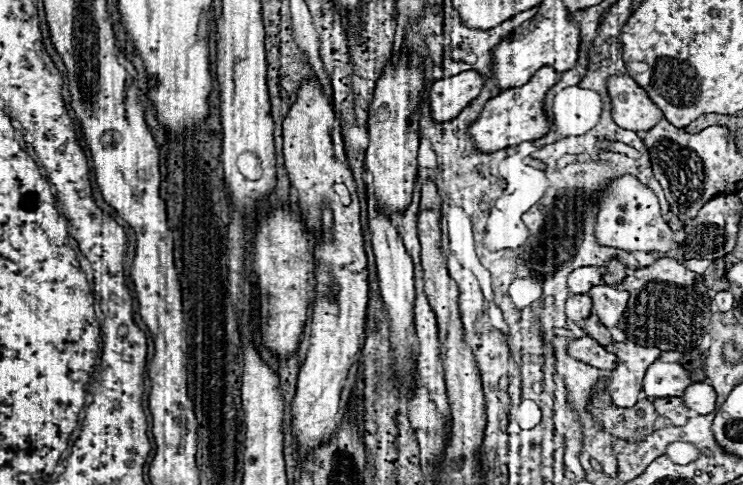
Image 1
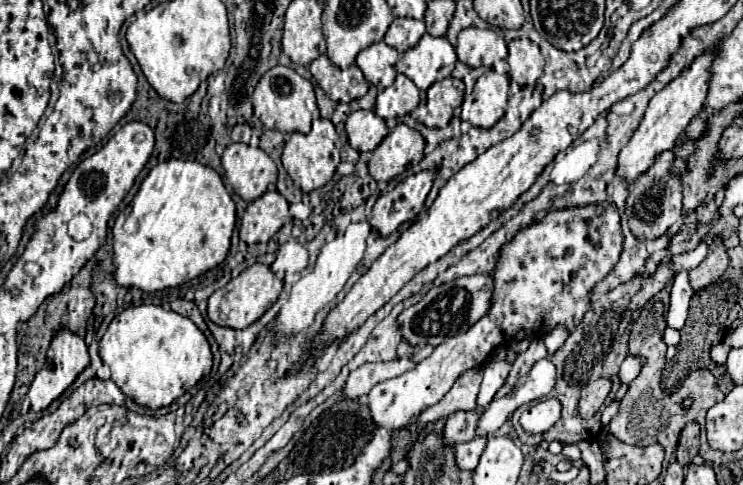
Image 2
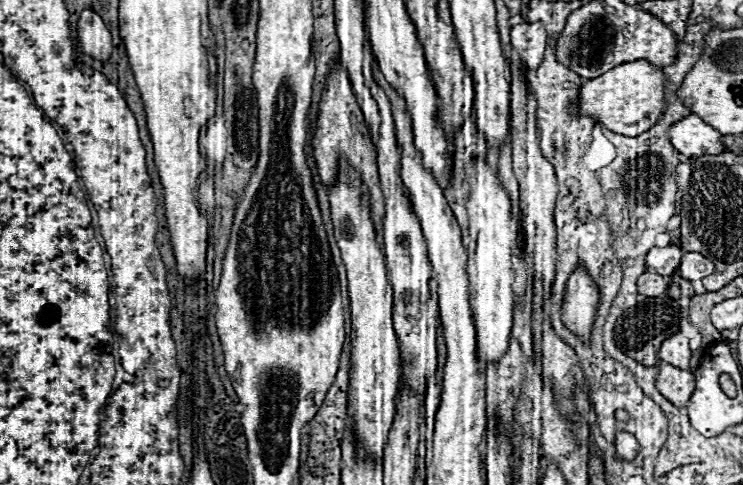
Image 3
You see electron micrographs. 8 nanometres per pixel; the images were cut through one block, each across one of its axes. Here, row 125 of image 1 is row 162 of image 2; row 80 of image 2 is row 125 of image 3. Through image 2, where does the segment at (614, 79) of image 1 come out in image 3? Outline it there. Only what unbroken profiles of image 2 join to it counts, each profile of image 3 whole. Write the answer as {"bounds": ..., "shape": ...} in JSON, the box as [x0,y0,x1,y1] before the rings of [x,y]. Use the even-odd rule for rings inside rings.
{"bounds":[668,114,724,156],"shape":[[[690,114],[684,120],[678,120],[668,128],[668,138],[672,146],[684,156],[704,156],[704,154],[720,154],[724,152],[724,144],[720,142],[720,132],[702,122],[700,116]]]}

